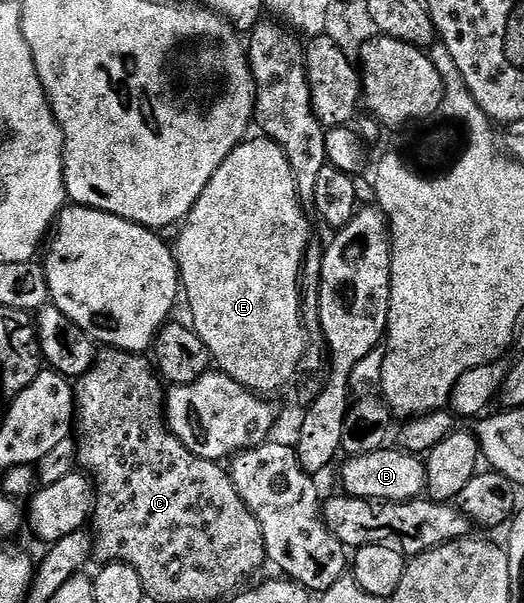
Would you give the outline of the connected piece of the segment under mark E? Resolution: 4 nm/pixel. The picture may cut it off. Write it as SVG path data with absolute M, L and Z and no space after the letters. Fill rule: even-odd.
M265 135L241 141L230 156L214 171L210 183L202 191L202 195L194 203L194 207L186 220L179 226L180 238L174 241L176 254L176 268L180 270L180 283L183 296L188 296L188 309L192 312L190 324L195 329L202 343L212 352L215 368L225 373L230 379L242 383L242 387L251 389L257 395L272 395L275 389L280 389L296 372L300 373L304 364L306 340L303 329L303 319L300 316L300 269L303 267L304 253L313 240L312 229L308 226L308 217L304 214L306 205L300 201L299 193L295 187L294 175L291 174L290 163L284 154L283 147Z

